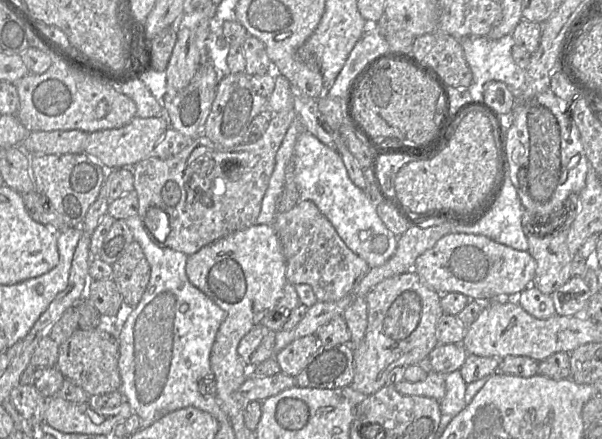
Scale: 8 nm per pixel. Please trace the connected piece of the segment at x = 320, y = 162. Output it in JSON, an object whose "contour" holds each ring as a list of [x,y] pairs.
{"contour":[[[300,120],[288,128],[275,157],[274,171],[262,200],[257,225],[271,225],[278,213],[278,199],[285,188],[285,167],[291,162],[293,181],[298,189],[300,201],[313,202],[329,220],[346,246],[362,258],[370,267],[384,265],[395,253],[396,237],[382,222],[374,204],[349,178],[346,167],[334,147],[329,147],[304,130]]]}

